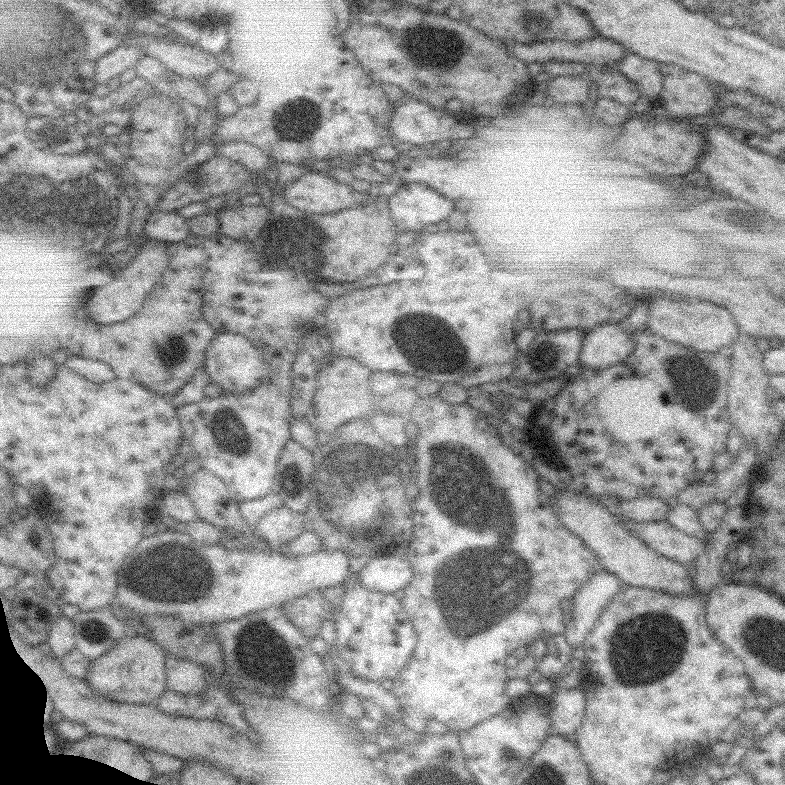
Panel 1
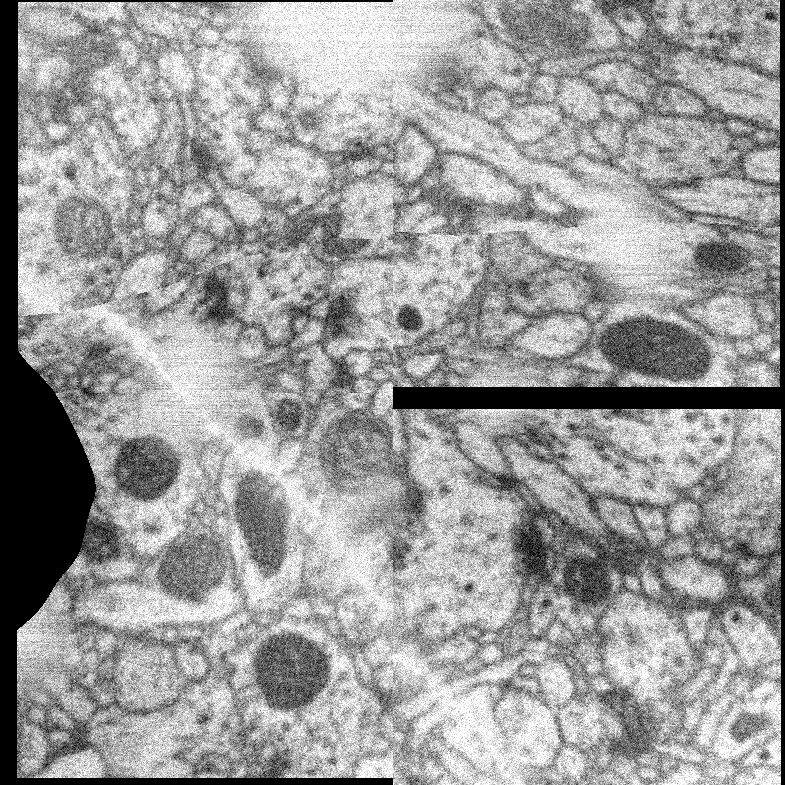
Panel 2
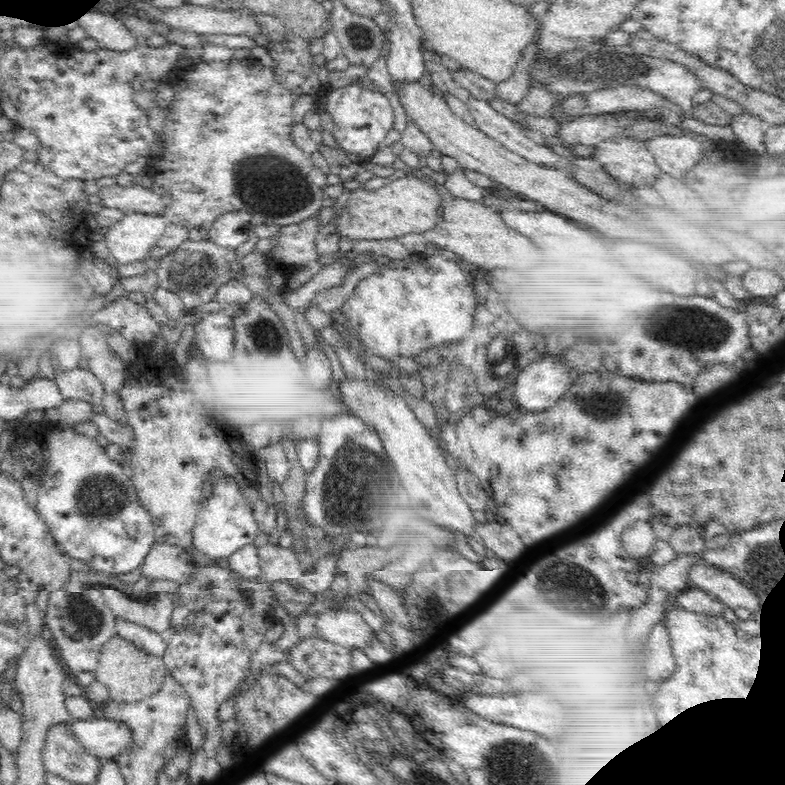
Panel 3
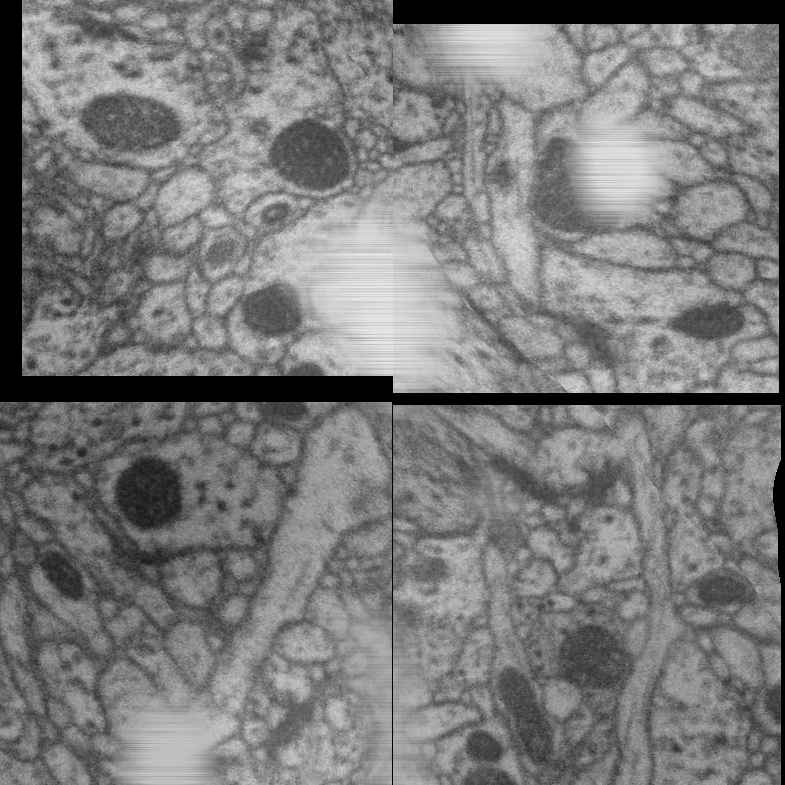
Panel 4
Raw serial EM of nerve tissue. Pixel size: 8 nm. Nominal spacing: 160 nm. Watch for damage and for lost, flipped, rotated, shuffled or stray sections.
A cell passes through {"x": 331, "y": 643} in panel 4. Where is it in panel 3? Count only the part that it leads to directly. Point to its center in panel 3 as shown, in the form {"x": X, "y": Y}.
{"x": 343, "y": 627}

